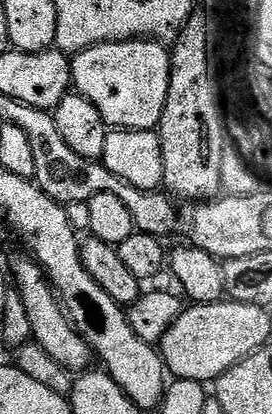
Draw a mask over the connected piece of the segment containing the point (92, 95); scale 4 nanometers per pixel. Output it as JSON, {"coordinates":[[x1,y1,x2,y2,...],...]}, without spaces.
{"coordinates":[[149,37,123,38,121,42,101,42,92,48,73,55,70,63,72,86,77,93,83,94,105,120,107,127,116,130,157,131,164,116,164,104,168,100,170,83,170,50,162,47,158,40]]}

